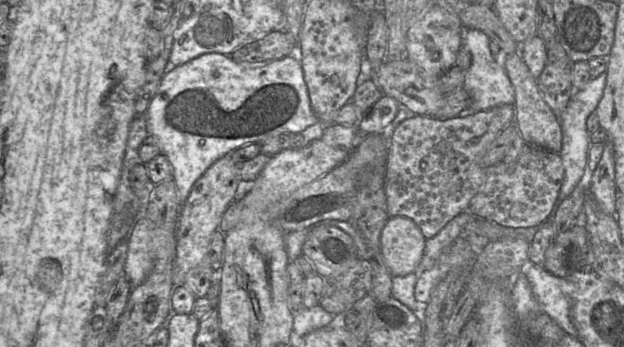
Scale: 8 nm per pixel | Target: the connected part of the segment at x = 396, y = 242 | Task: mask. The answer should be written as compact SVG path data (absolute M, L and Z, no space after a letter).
M395 216L388 219L381 231L380 248L392 276L415 272L423 257L426 240L410 218Z

